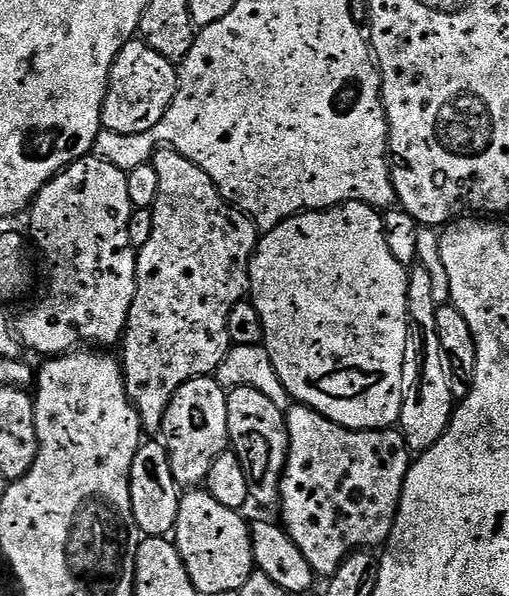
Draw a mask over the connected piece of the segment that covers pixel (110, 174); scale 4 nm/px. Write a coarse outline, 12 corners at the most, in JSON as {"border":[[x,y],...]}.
{"border":[[96,154],[29,209],[42,358],[123,339],[138,289],[128,178]]}

